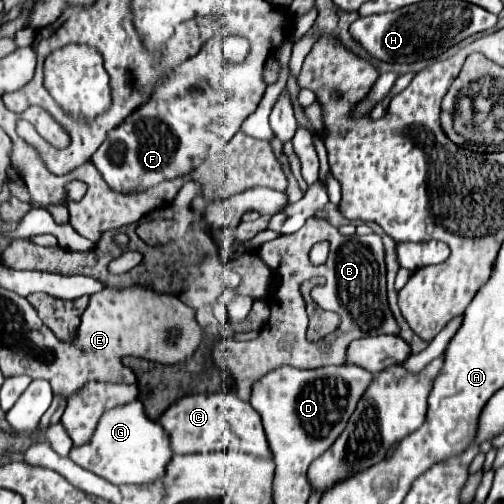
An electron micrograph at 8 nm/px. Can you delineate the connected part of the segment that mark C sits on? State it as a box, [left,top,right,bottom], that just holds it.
[160,393,272,459]

